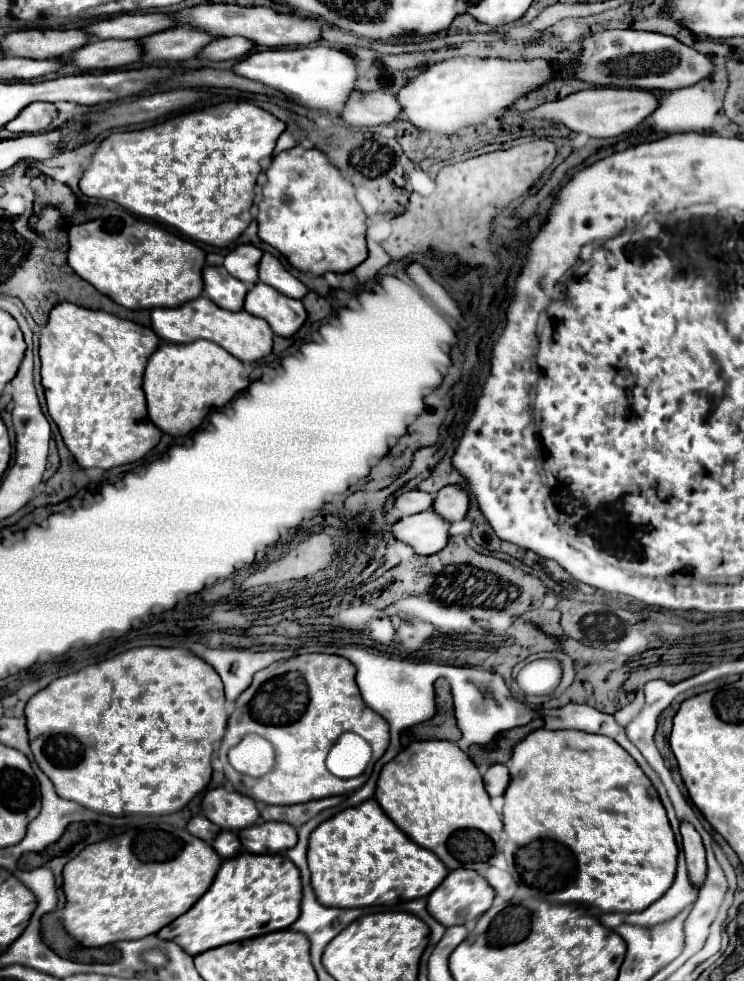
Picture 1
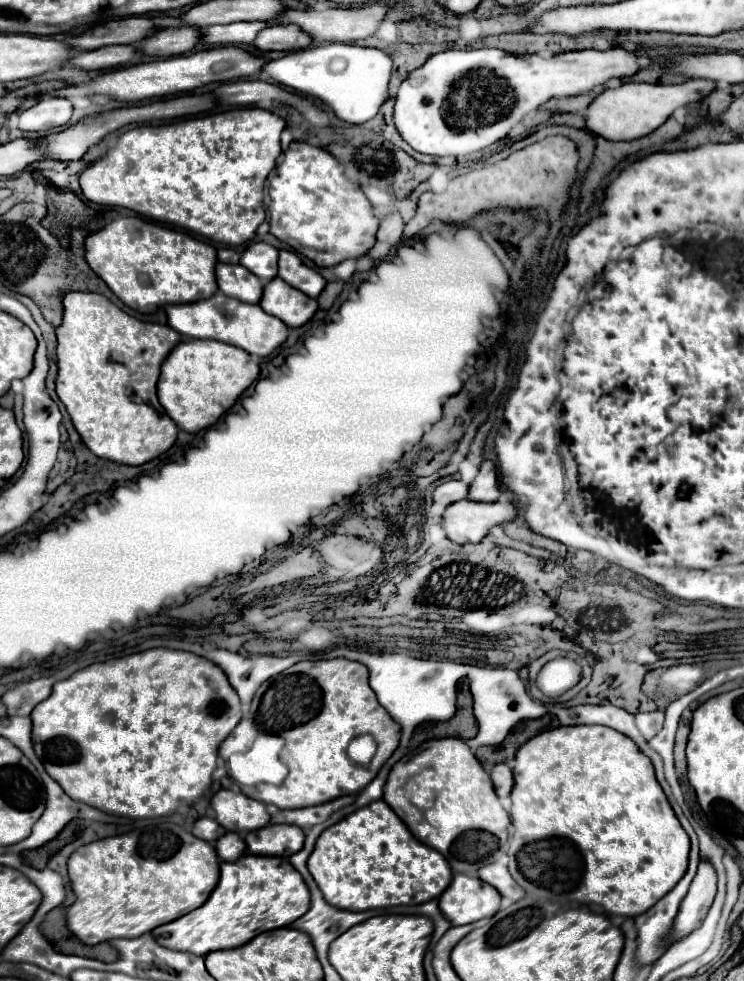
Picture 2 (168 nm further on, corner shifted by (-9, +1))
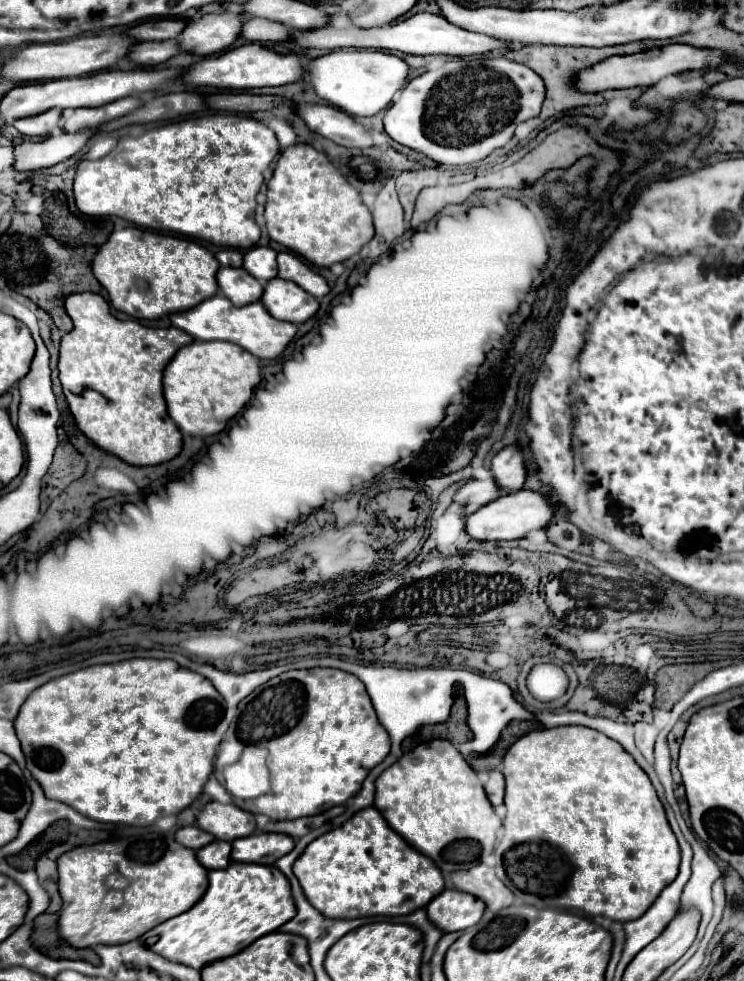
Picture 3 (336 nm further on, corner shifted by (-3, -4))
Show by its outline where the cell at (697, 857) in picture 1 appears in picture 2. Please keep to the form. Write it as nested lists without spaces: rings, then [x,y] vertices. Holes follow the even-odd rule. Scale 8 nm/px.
[[[702,858],[698,872],[690,884],[686,898],[680,904],[680,912],[674,922],[676,940],[700,926],[700,922],[704,920],[704,916],[712,904],[714,894],[716,894],[716,870],[710,860]]]

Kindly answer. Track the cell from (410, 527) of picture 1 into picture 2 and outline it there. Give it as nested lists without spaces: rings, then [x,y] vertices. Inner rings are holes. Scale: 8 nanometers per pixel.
[[[460,500],[444,510],[440,526],[444,528],[448,540],[452,540],[454,544],[468,544],[468,542],[480,542],[488,534],[488,528],[514,520],[514,516],[516,506],[510,502],[484,504],[484,502]]]

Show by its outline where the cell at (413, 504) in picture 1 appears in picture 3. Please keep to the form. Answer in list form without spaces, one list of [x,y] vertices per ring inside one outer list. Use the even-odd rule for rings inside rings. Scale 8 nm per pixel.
[[[494,479],[486,481],[468,481],[454,497],[454,501],[466,501],[468,507],[484,507],[488,501],[494,501],[502,495],[498,483]]]

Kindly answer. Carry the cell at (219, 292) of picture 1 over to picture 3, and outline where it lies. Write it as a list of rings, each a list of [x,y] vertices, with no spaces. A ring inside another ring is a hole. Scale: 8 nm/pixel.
[[[222,267],[218,271],[218,285],[220,291],[234,303],[234,305],[248,305],[260,301],[262,297],[262,283],[254,279],[246,269]]]

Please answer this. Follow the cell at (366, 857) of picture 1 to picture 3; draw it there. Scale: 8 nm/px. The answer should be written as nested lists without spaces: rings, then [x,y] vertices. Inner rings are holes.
[[[374,807],[362,809],[340,829],[314,839],[296,859],[294,875],[308,901],[330,919],[408,915],[426,907],[444,889],[438,867],[394,833]]]

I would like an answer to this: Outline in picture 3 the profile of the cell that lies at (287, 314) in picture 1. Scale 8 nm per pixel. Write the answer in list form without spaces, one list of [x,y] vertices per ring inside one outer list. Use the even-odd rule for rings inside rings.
[[[280,277],[266,285],[262,303],[276,319],[290,323],[304,323],[318,311],[318,301],[310,293],[306,293],[294,281],[284,281]]]

